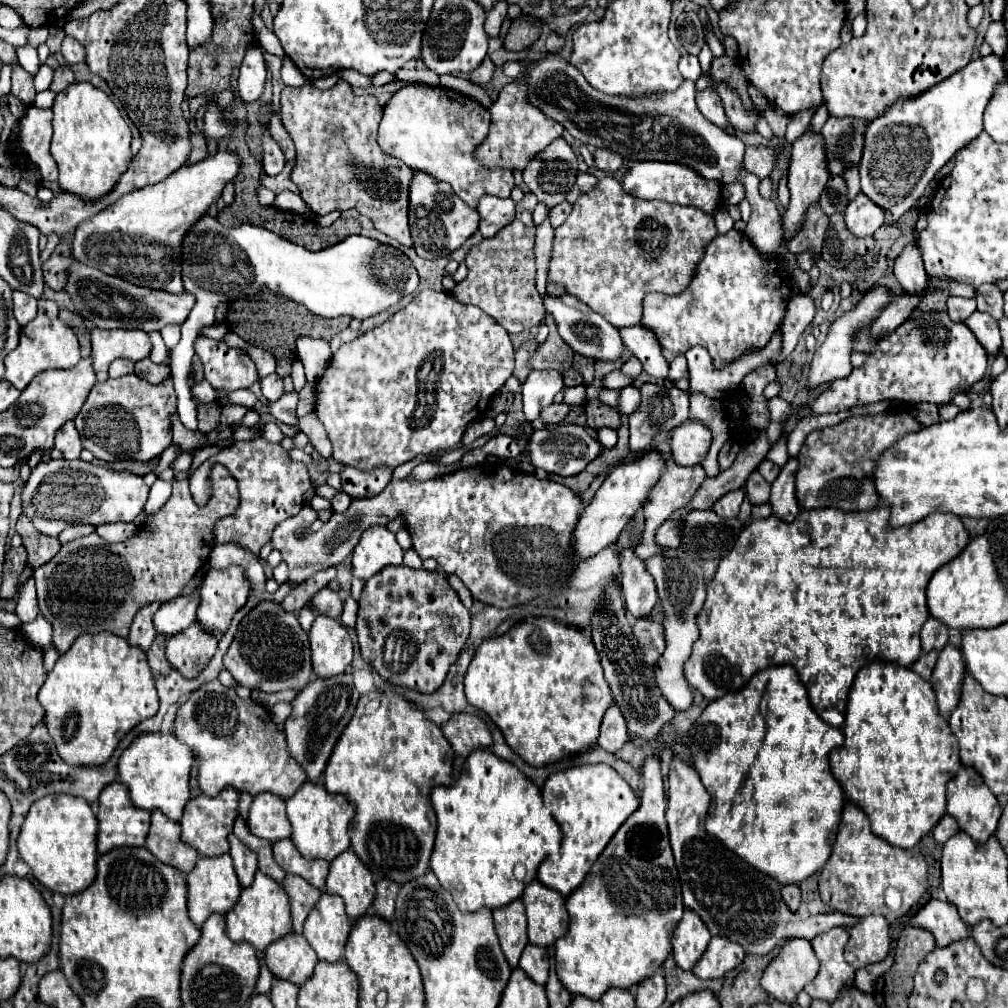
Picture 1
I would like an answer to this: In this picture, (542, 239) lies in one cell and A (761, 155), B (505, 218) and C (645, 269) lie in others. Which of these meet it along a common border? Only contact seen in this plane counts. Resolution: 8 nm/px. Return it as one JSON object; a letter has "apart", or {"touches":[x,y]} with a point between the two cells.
{"A":"apart","B":"apart","C":{"touches":[549,255]}}

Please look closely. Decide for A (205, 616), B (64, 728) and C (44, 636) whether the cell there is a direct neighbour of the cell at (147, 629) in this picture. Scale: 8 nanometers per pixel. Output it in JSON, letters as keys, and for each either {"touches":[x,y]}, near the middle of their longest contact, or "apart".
{"A":"apart","B":{"touches":[135,646]},"C":"apart"}

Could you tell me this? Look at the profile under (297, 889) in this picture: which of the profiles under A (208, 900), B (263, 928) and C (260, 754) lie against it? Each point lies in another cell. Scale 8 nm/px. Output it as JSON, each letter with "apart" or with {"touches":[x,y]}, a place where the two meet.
{"A":"apart","B":{"touches":[289,905]},"C":"apart"}

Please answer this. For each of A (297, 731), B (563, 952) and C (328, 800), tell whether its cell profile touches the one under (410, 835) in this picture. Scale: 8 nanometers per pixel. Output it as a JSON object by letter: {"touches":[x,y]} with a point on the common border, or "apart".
{"A":{"touches":[338,738]},"B":"apart","C":{"touches":[350,803]}}

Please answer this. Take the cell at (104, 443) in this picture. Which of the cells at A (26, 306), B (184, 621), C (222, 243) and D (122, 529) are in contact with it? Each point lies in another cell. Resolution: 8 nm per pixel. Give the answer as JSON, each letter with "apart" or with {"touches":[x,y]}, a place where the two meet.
{"A":"apart","B":"apart","C":{"touches":[175,393]},"D":"apart"}

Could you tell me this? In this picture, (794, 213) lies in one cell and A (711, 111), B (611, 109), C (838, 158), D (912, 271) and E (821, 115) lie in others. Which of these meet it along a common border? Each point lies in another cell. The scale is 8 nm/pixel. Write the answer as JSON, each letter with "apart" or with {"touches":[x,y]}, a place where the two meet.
{"A":"apart","B":{"touches":[783,228]},"C":{"touches":[825,153]},"D":"apart","E":{"touches":[813,131]}}

